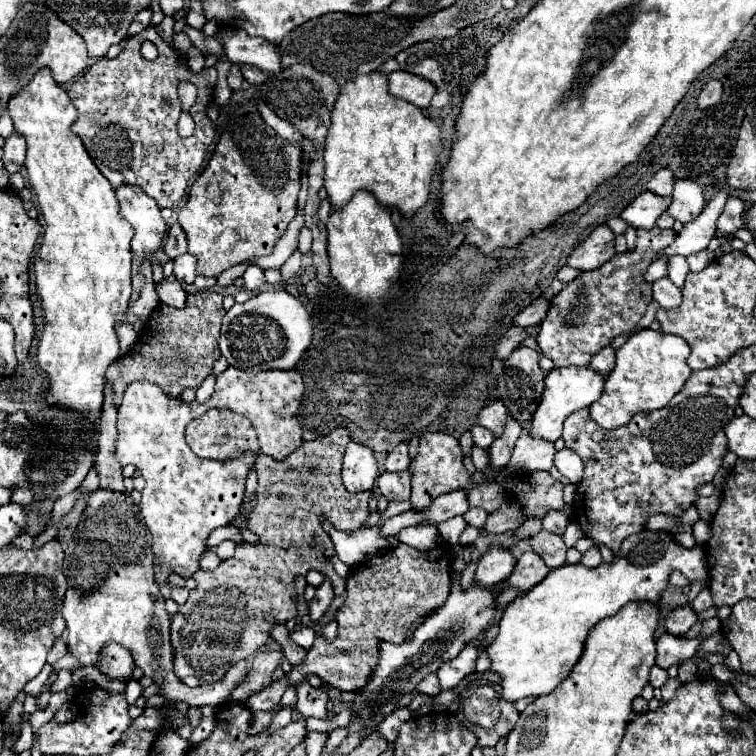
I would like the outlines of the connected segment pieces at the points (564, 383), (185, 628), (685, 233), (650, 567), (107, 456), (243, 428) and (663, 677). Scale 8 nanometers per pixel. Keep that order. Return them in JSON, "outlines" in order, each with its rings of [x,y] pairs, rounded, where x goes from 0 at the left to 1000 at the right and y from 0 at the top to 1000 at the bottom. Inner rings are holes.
{"outlines":[[[[749,484],[749,487],[733,487],[733,489],[728,489],[722,495],[722,503],[720,503],[717,529],[714,529],[709,545],[704,548],[704,553],[693,561],[693,566],[706,579],[717,579],[717,582],[725,582],[725,585],[738,582],[743,577],[743,561],[746,561],[746,556],[757,545],[762,545],[767,540],[778,540],[786,529],[791,529],[796,513],[799,513],[799,500],[791,497],[791,492],[780,492],[780,487]]],[[[442,566],[426,579],[399,585],[397,593],[389,595],[378,608],[341,603],[341,669],[328,685],[328,701],[341,706],[344,717],[315,720],[312,733],[302,741],[294,741],[286,754],[257,757],[254,765],[259,767],[259,778],[251,780],[246,799],[241,799],[238,807],[228,815],[228,854],[233,862],[230,889],[235,897],[280,894],[283,899],[291,899],[307,878],[333,868],[339,857],[357,847],[354,836],[360,831],[360,823],[378,823],[384,817],[392,817],[392,802],[386,796],[392,791],[389,765],[397,759],[405,762],[410,751],[429,757],[439,767],[444,786],[455,783],[458,767],[450,765],[437,746],[442,722],[434,704],[426,698],[426,685],[434,683],[444,701],[474,701],[487,685],[487,664],[492,659],[492,651],[466,653],[452,640],[452,601],[460,585],[463,571],[458,571],[458,566]]],[[[950,254],[929,278],[929,283],[923,288],[918,288],[915,294],[905,296],[905,302],[899,304],[897,315],[892,317],[892,323],[886,323],[886,328],[881,328],[881,339],[892,339],[892,336],[902,336],[902,339],[913,339],[921,336],[926,331],[931,331],[939,320],[939,315],[947,307],[947,291],[960,270],[963,257],[960,254]]],[[[854,701],[844,709],[831,709],[810,746],[791,751],[746,746],[696,786],[672,796],[659,841],[643,857],[648,886],[664,897],[664,923],[680,929],[728,918],[770,868],[778,833],[794,820],[812,815],[831,796],[870,796],[889,754],[899,754],[913,770],[923,767],[929,778],[937,775],[931,728],[899,722],[881,701]]],[[[140,505],[138,508],[138,534],[132,542],[132,582],[124,619],[130,622],[132,646],[148,651],[167,651],[161,640],[161,616],[151,603],[153,593],[153,537],[151,537],[151,513]]],[[[283,540],[275,542],[270,550],[254,556],[246,566],[246,582],[249,590],[265,603],[265,606],[283,606],[283,608],[296,608],[296,606],[310,606],[320,599],[320,595],[336,595],[341,593],[341,582],[336,574],[336,566],[331,556],[323,550],[304,545],[299,540]]],[[[865,881],[865,884],[860,886],[860,905],[862,905],[865,910],[876,910],[881,899],[884,899],[884,889],[881,889],[878,884]]]]}

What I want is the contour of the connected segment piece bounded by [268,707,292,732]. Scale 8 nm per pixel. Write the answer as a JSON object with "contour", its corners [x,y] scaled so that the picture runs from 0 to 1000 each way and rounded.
{"contour":[[[374,935],[361,950],[354,968],[364,968],[368,964],[374,963],[386,954],[386,939],[380,935]]]}

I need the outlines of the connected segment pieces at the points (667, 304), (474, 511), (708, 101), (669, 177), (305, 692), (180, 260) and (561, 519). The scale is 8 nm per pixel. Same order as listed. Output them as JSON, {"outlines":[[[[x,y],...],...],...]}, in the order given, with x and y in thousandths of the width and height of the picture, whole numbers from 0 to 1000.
{"outlines":[[[[873,368],[865,373],[865,397],[876,407],[897,407],[902,399],[902,386],[884,368]]],[[[619,672],[616,680],[611,680],[611,685],[616,688],[619,696],[630,696],[630,698],[638,698],[643,693],[643,685],[646,685],[646,677],[640,672]]],[[[939,106],[929,116],[929,122],[923,127],[923,143],[939,143],[939,140],[944,140],[952,132],[952,127],[955,127],[955,108],[952,106]]],[[[876,222],[873,228],[868,228],[862,233],[862,238],[857,241],[857,251],[870,257],[870,259],[886,259],[889,257],[889,246],[892,246],[892,230],[884,222]]],[[[405,899],[402,905],[392,907],[394,915],[394,929],[392,937],[402,950],[431,950],[431,929],[434,929],[434,918],[426,910],[413,910]]],[[[241,336],[235,341],[230,341],[230,368],[243,373],[243,376],[254,376],[259,368],[259,344],[254,336]]],[[[728,675],[728,677],[717,685],[717,690],[720,690],[720,701],[733,704],[733,706],[746,706],[749,693],[751,693],[751,685],[749,685],[741,675]]]]}

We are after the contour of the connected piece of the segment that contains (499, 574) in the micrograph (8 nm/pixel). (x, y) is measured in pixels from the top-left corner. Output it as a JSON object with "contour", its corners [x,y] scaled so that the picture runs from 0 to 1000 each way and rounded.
{"contour":[[[651,722],[635,741],[627,757],[627,770],[640,778],[653,778],[659,770],[669,767],[683,746],[683,738],[672,725]]]}

